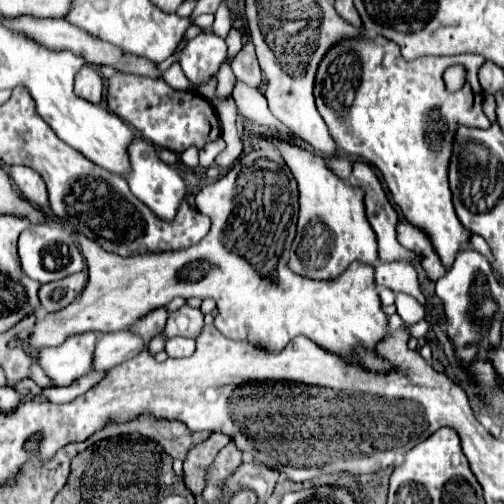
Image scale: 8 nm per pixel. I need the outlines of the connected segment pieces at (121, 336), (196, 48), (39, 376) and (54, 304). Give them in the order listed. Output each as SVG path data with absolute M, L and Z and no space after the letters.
M130 329L106 333L98 339L96 345L96 371L108 371L126 359L136 357L146 347L144 339L140 335L134 335Z
M208 33L198 35L180 51L180 65L184 69L184 75L196 85L206 83L210 77L214 77L224 59L226 59L224 39Z
M33 363L30 368L31 378L41 387L51 387L53 383L51 379L44 373L37 363Z
M82 271L82 273L68 275L60 281L52 281L52 283L42 285L40 293L38 293L42 309L52 313L52 311L68 307L82 293L82 289L86 287L86 281L88 281L88 273Z

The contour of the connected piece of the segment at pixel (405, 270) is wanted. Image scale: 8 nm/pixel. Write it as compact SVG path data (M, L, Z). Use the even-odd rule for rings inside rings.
M390 263L390 265L376 265L374 267L376 285L388 287L394 293L408 293L412 295L420 305L428 307L426 297L420 291L416 269L408 263Z

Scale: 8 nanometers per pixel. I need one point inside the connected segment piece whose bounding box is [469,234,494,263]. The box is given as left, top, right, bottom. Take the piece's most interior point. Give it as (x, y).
(477, 242)

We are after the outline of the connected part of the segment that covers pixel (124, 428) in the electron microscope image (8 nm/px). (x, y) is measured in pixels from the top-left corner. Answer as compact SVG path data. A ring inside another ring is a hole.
M138 415L136 419L132 421L126 421L126 423L108 423L104 429L96 431L94 435L110 435L114 437L116 431L112 427L120 427L120 435L126 435L126 433L142 433L154 441L158 441L168 455L172 455L174 459L184 459L186 453L206 441L212 433L194 433L190 431L182 421L170 421L170 419L158 419L154 415ZM138 423L144 423L144 427L140 427Z

